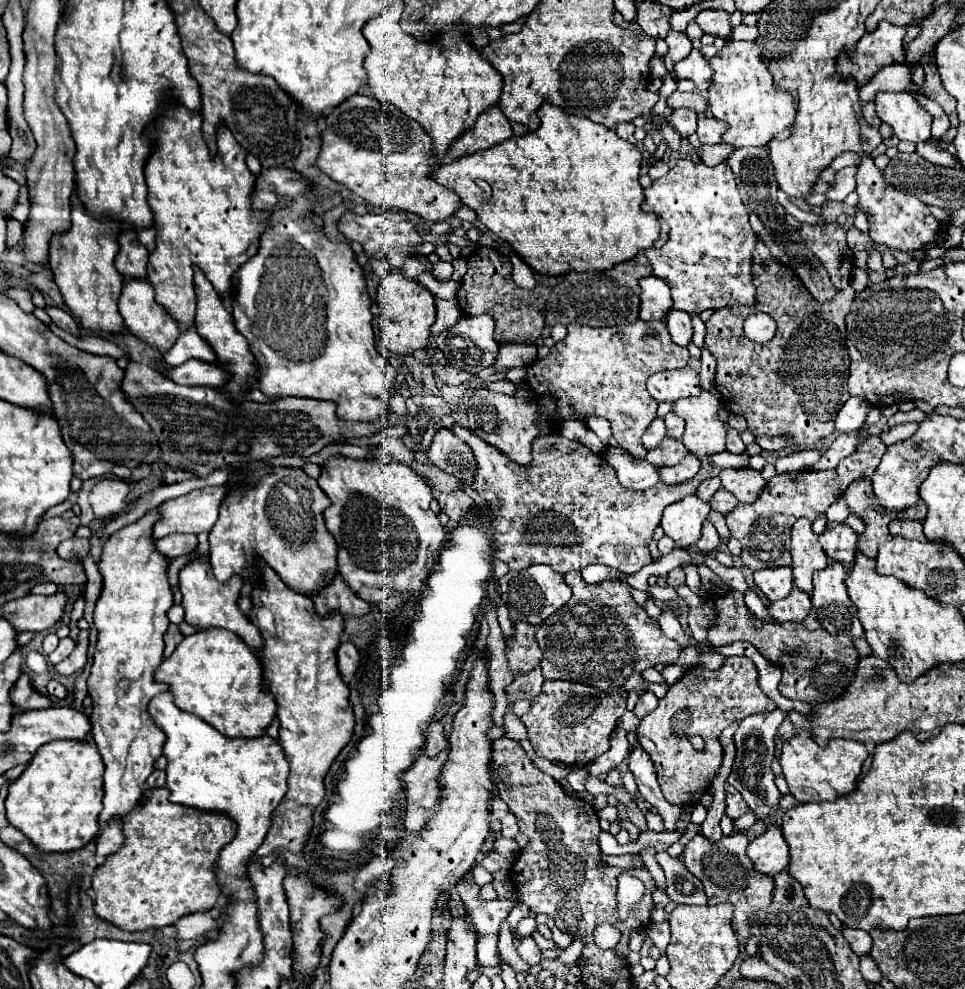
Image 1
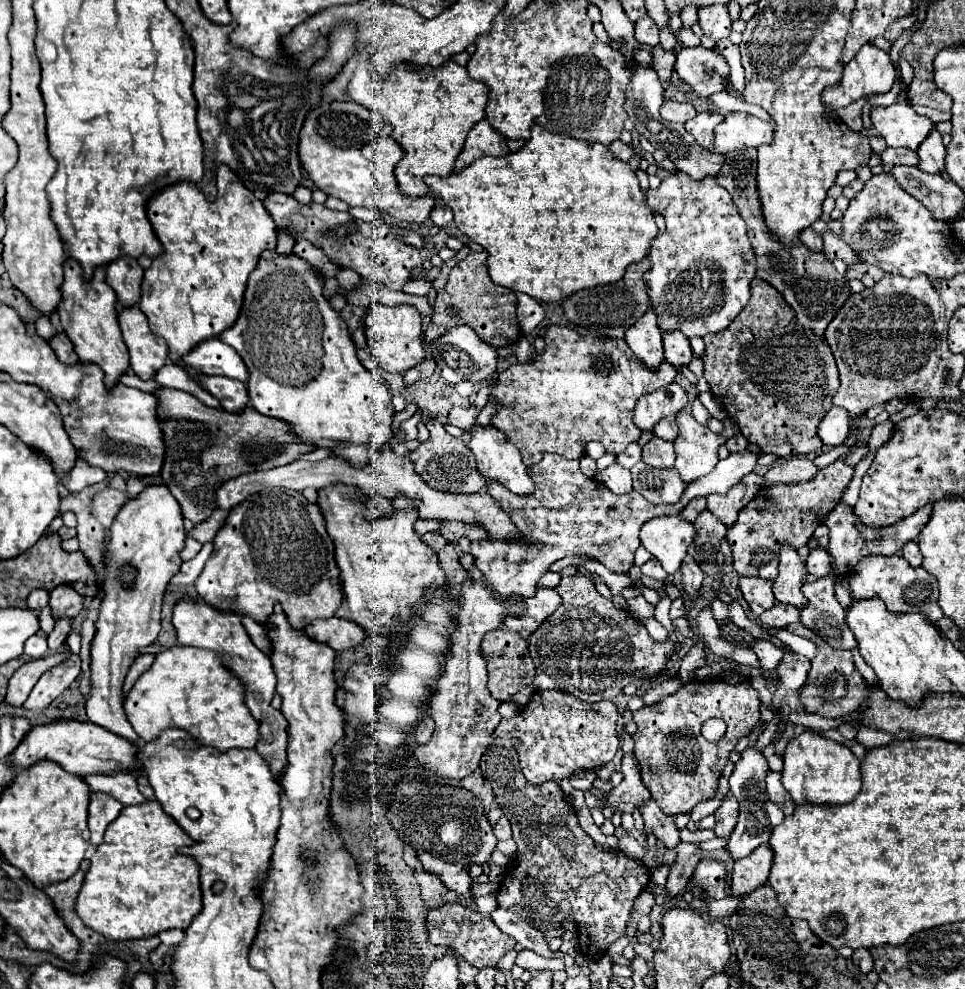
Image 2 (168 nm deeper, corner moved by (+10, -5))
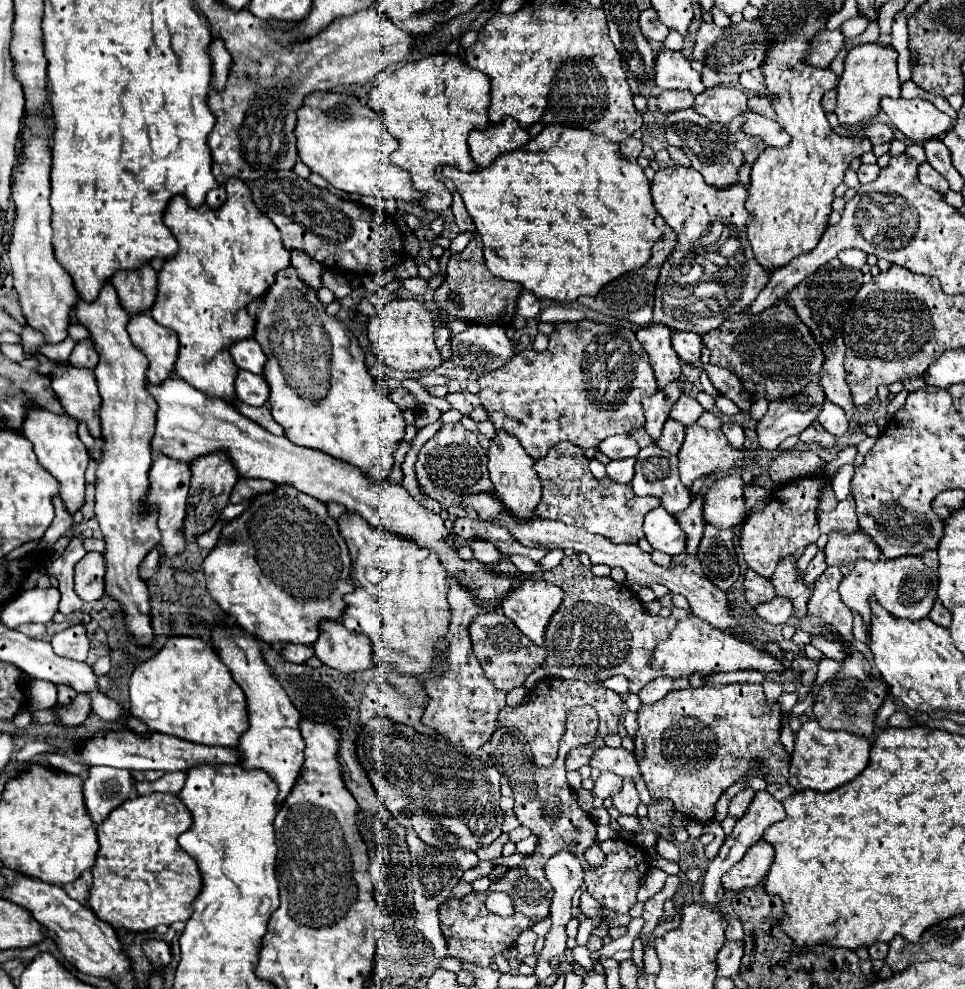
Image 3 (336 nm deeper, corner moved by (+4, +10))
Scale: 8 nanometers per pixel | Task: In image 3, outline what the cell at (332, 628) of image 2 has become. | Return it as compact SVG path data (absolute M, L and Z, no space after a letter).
M323 622L315 656L339 672L365 672L371 668L371 640L351 634L341 622Z

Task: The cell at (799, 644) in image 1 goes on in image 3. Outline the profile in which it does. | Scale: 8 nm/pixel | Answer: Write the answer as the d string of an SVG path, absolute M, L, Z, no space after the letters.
M851 654L845 662L843 662L843 680L841 684L833 684L833 682L825 682L823 684L823 714L815 714L817 722L827 728L827 730L845 730L851 732L855 736L863 736L863 738L873 738L875 732L875 716L879 706L883 704L885 696L887 696L887 688L885 682L879 678L873 678L869 674L871 666L869 662L859 654Z

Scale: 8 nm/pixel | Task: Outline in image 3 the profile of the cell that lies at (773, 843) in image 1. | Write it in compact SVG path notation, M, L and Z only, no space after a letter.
M759 840L721 878L721 886L725 890L733 890L733 892L749 888L749 886L757 886L763 880L763 876L767 874L771 862L773 862L773 848L765 840Z

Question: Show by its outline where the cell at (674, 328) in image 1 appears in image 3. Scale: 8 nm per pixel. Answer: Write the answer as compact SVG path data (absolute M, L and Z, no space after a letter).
M673 332L671 336L673 348L677 350L679 358L687 364L697 364L701 358L701 336L695 332Z

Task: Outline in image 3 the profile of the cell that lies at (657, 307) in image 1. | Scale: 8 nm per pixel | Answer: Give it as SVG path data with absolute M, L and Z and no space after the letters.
M651 324L647 328L639 328L637 340L643 346L643 350L649 354L659 388L665 388L665 384L681 376L681 360L671 346L669 328L663 328L663 324Z

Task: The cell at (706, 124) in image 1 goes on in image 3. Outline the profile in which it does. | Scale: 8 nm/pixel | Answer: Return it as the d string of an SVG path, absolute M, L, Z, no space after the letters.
M715 86L707 88L695 96L693 110L711 122L729 124L735 116L747 112L747 94L733 86Z

